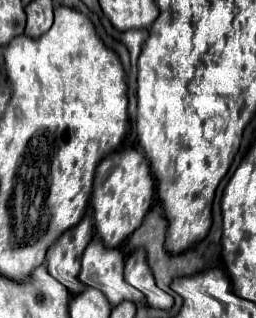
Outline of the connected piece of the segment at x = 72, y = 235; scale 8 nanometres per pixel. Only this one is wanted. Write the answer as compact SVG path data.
M87 212L81 222L67 230L59 240L55 240L47 248L45 256L45 266L53 276L63 282L63 286L71 292L77 294L81 292L81 282L77 280L77 272L81 268L81 254L87 246L87 242L93 238L93 216Z

